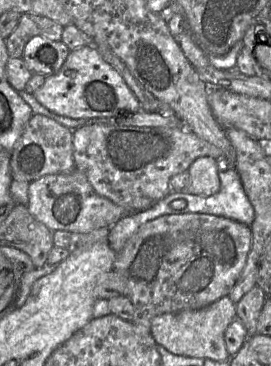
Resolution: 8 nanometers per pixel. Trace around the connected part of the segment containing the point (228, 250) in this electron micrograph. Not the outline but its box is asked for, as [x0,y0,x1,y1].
[113,213,252,332]

